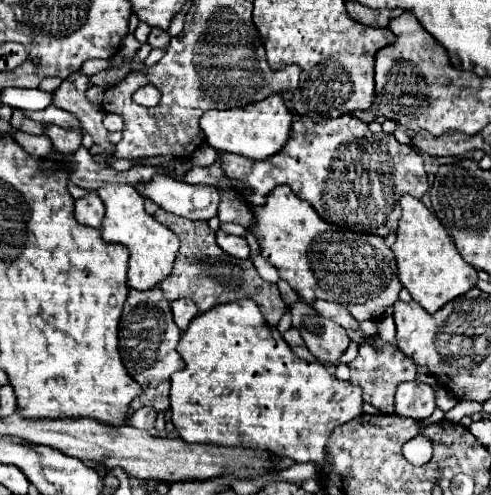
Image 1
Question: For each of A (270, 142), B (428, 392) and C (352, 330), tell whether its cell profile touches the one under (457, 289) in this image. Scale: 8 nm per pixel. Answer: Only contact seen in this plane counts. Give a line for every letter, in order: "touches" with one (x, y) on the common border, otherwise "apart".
A: apart
B: apart
C: apart

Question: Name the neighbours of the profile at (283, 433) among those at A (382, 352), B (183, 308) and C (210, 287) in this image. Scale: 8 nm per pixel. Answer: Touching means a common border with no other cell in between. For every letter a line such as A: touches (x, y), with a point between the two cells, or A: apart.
A: touches (359, 387)
B: touches (190, 322)
C: touches (244, 299)

